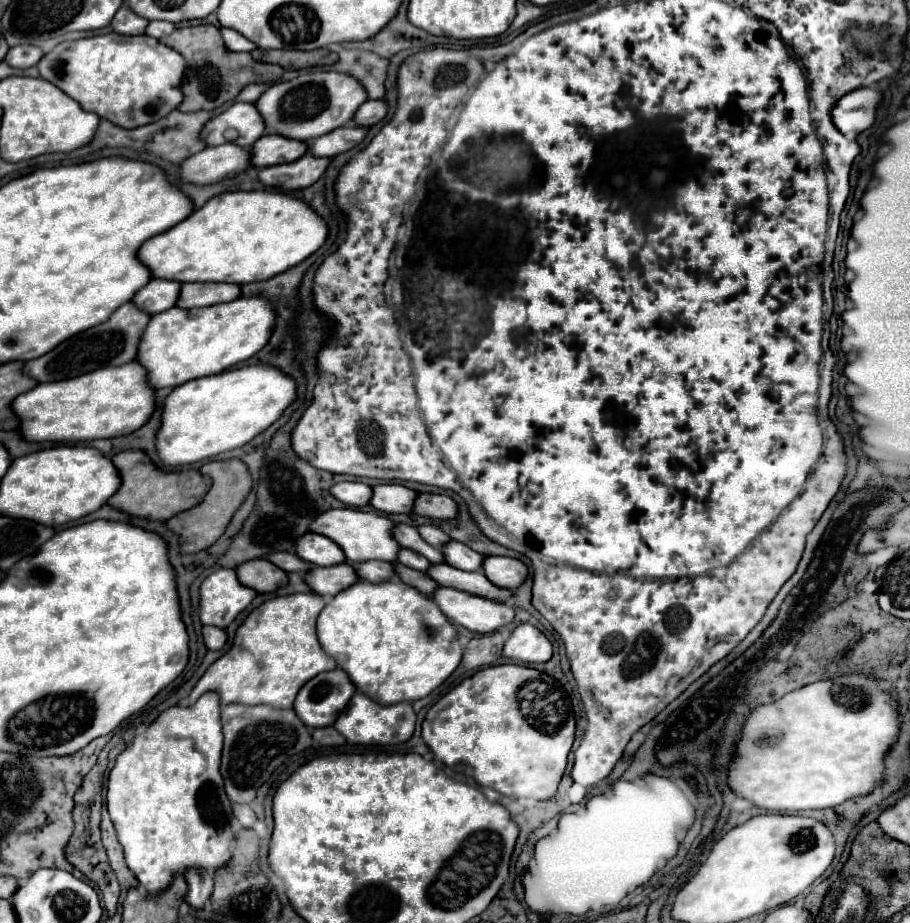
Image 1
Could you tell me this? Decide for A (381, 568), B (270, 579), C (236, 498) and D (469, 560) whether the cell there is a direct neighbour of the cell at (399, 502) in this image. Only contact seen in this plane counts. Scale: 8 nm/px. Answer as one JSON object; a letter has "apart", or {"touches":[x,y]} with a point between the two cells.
{"A":"apart","B":"apart","C":"apart","D":"apart"}

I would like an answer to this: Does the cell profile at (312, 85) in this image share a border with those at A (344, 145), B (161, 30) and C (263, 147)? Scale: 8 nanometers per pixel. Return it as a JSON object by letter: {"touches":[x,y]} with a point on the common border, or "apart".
{"A":{"touches":[330,131]},"B":"apart","C":{"touches":[286,137]}}

